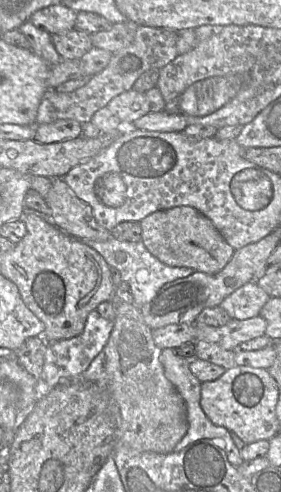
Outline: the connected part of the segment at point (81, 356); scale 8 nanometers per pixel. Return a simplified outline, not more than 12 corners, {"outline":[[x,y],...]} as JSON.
{"outline":[[96,310],[81,334],[47,342],[40,394],[80,379],[114,321]]}

